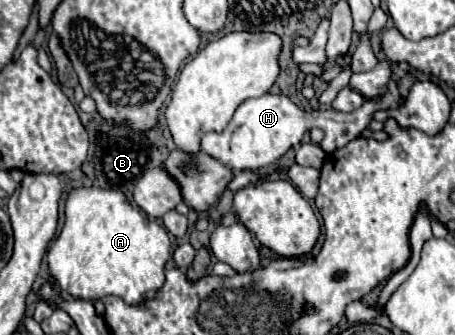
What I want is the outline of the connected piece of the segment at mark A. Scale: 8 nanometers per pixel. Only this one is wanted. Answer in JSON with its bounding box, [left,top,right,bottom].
[47,188,171,306]

